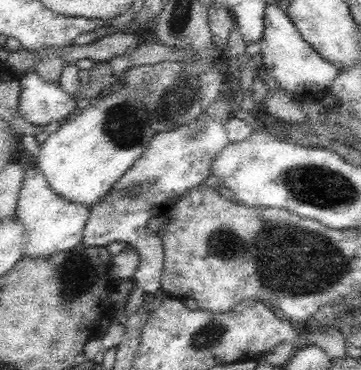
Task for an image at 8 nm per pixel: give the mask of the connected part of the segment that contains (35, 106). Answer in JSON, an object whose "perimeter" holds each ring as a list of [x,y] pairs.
{"perimeter":[[[34,71],[18,79],[21,93],[17,111],[26,121],[51,129],[74,115],[77,98],[64,92],[58,83],[46,82]]]}

